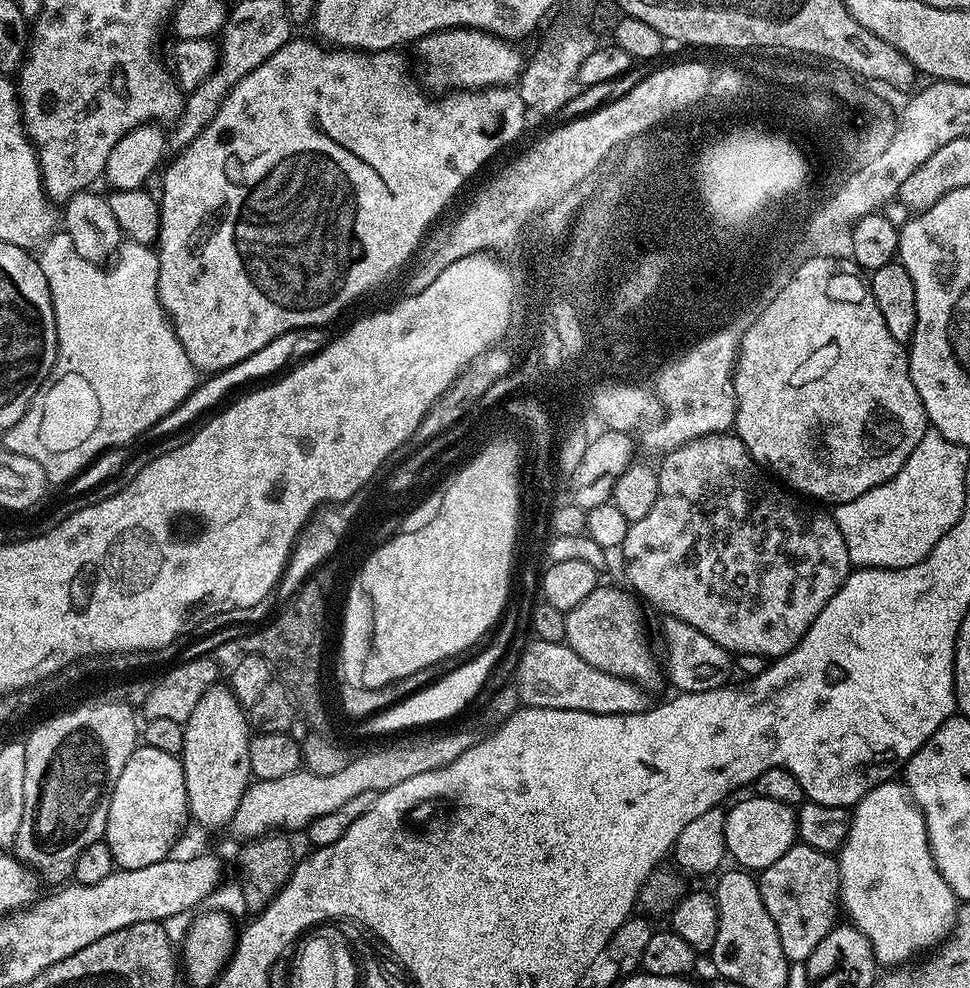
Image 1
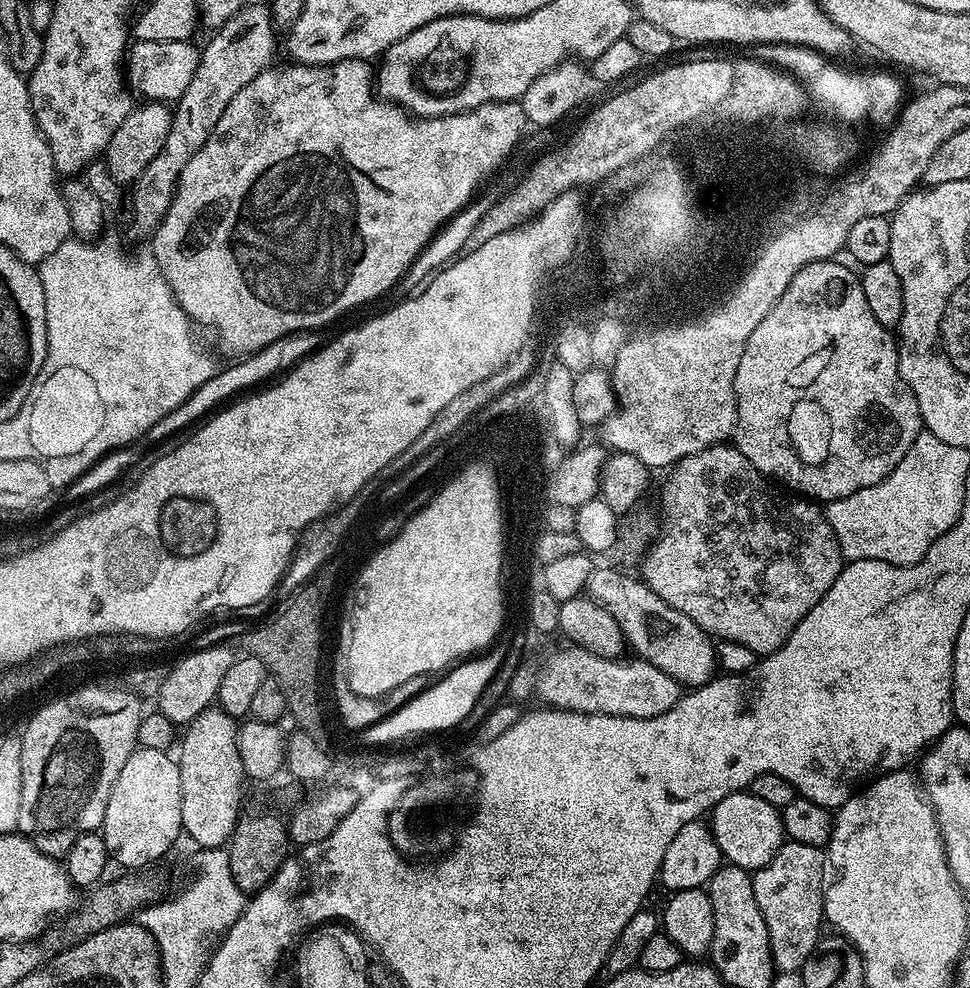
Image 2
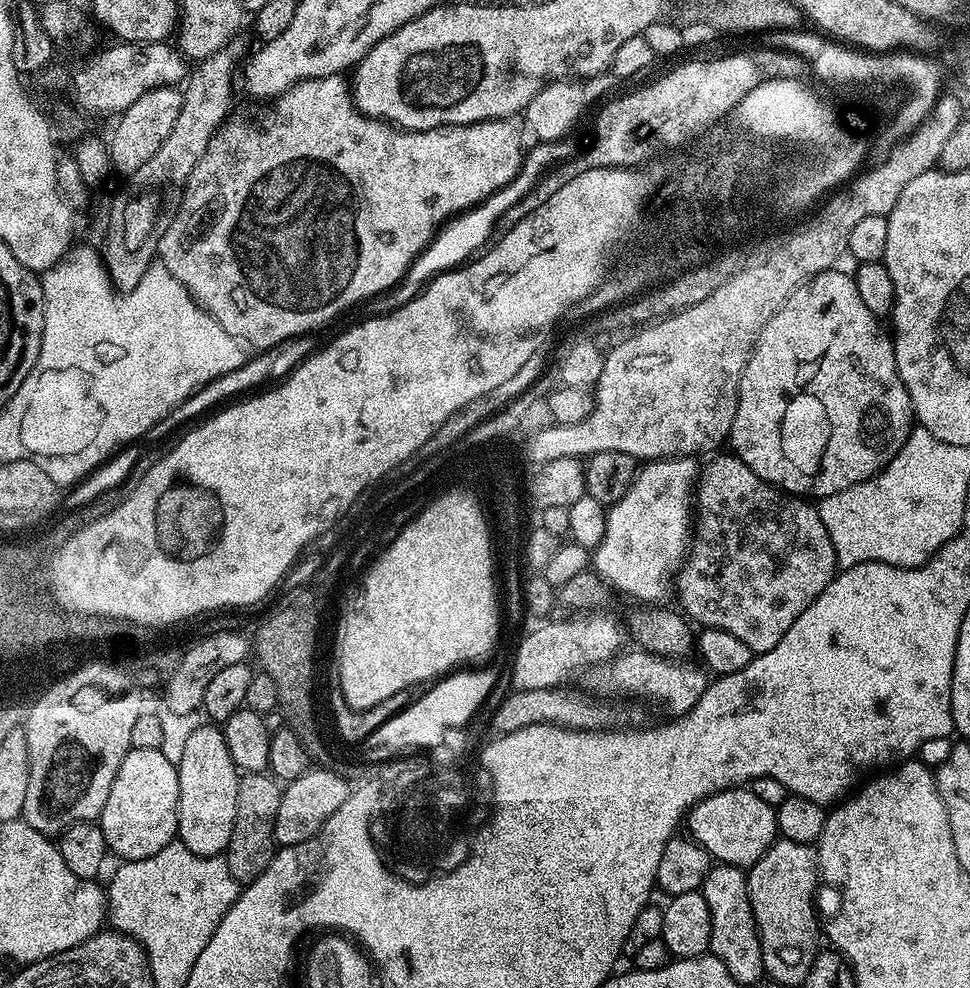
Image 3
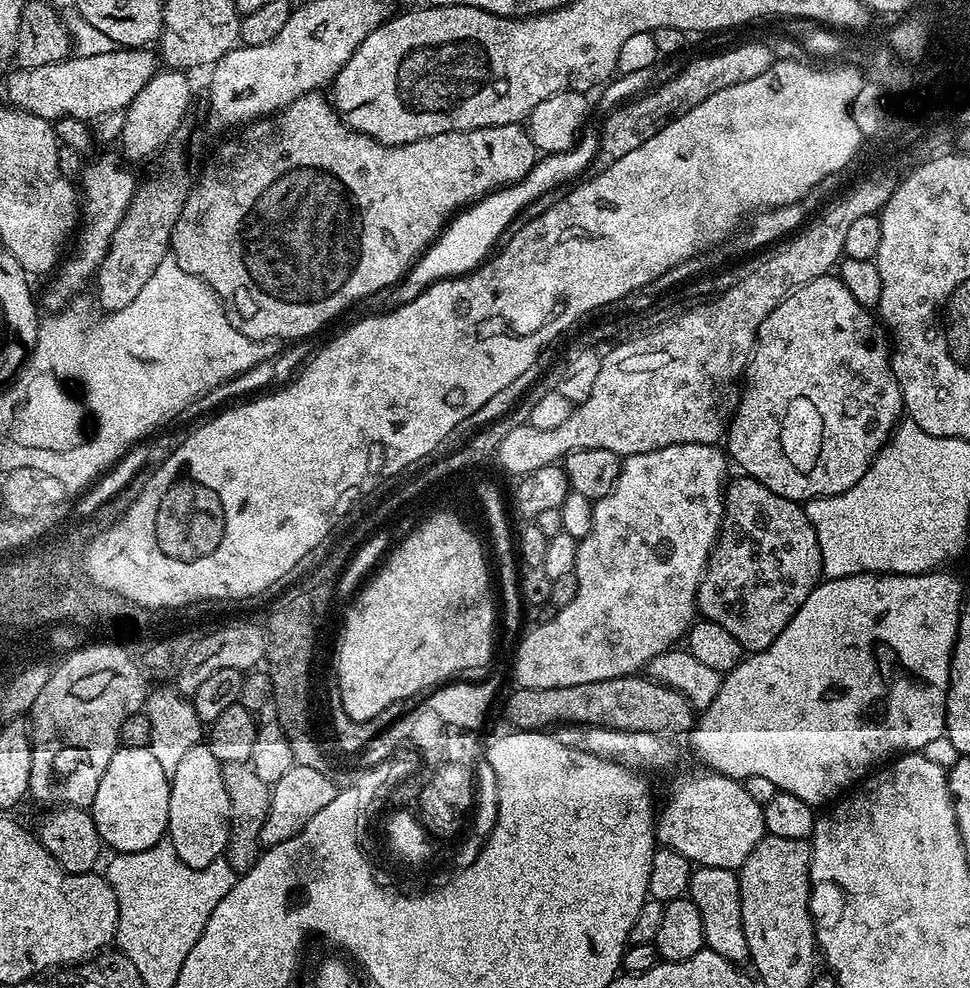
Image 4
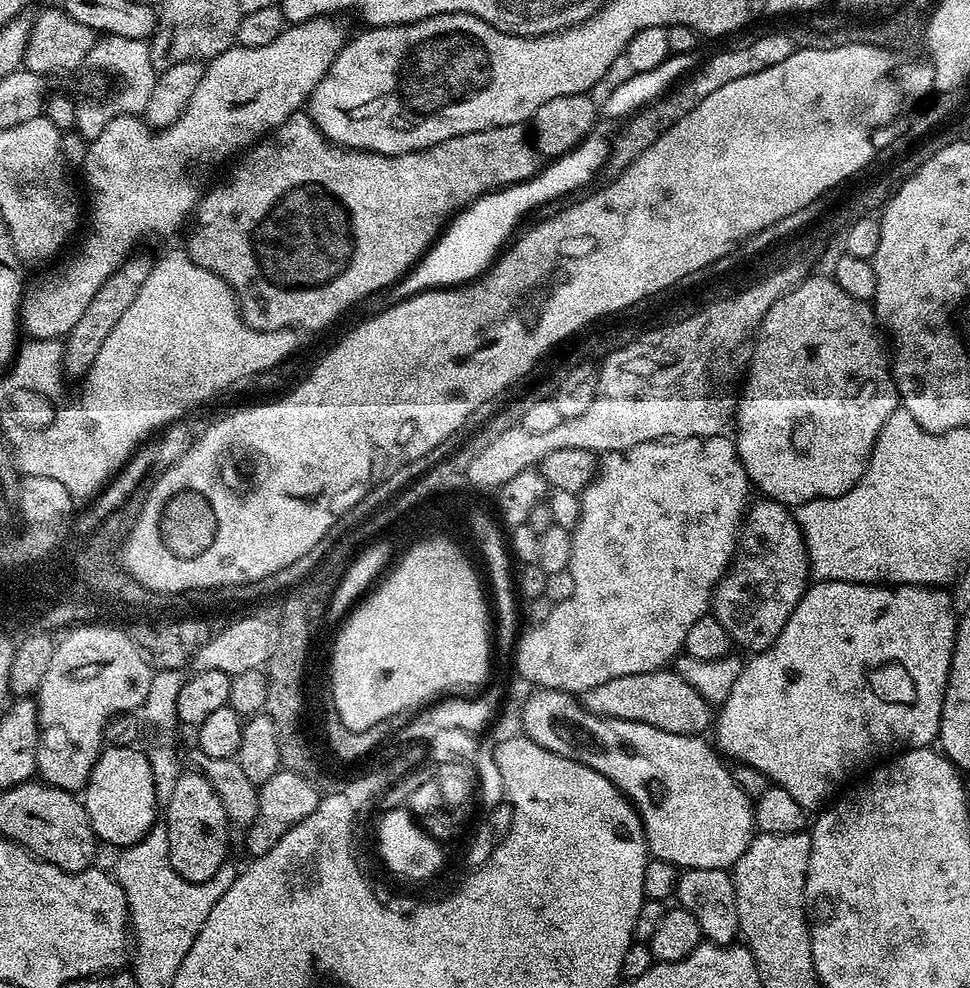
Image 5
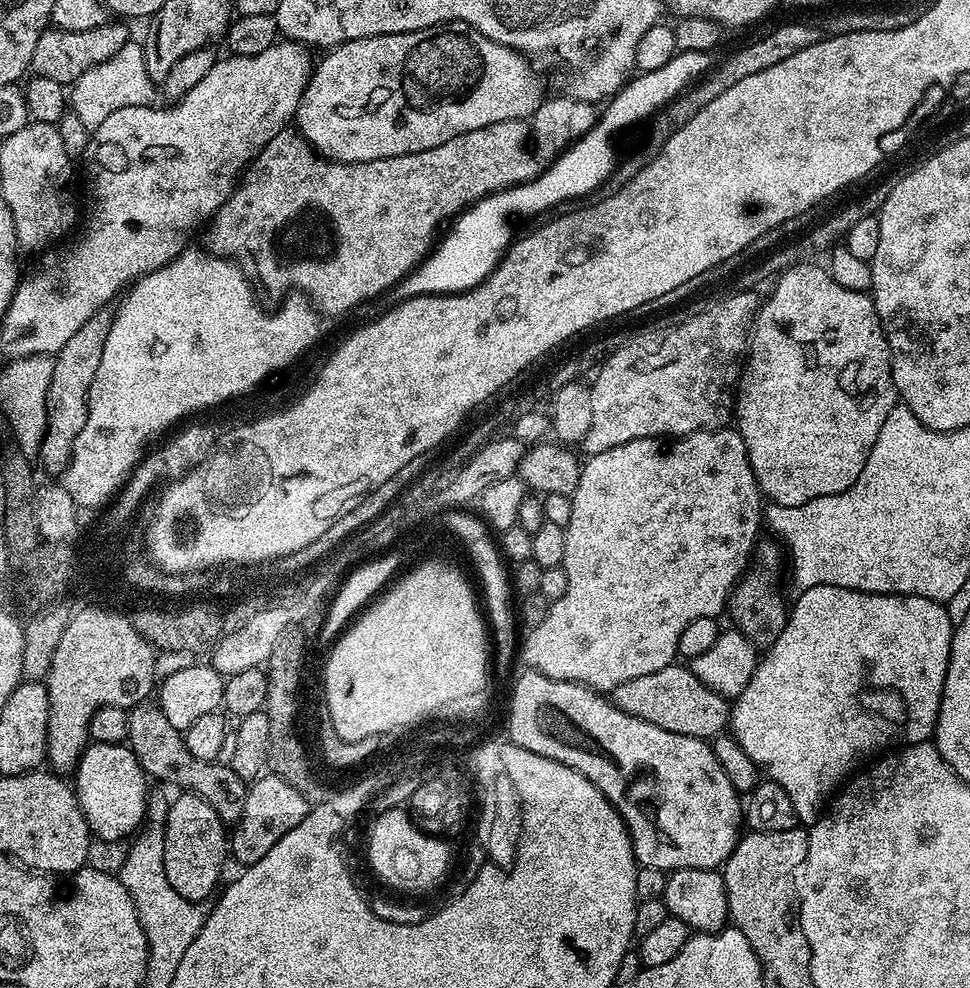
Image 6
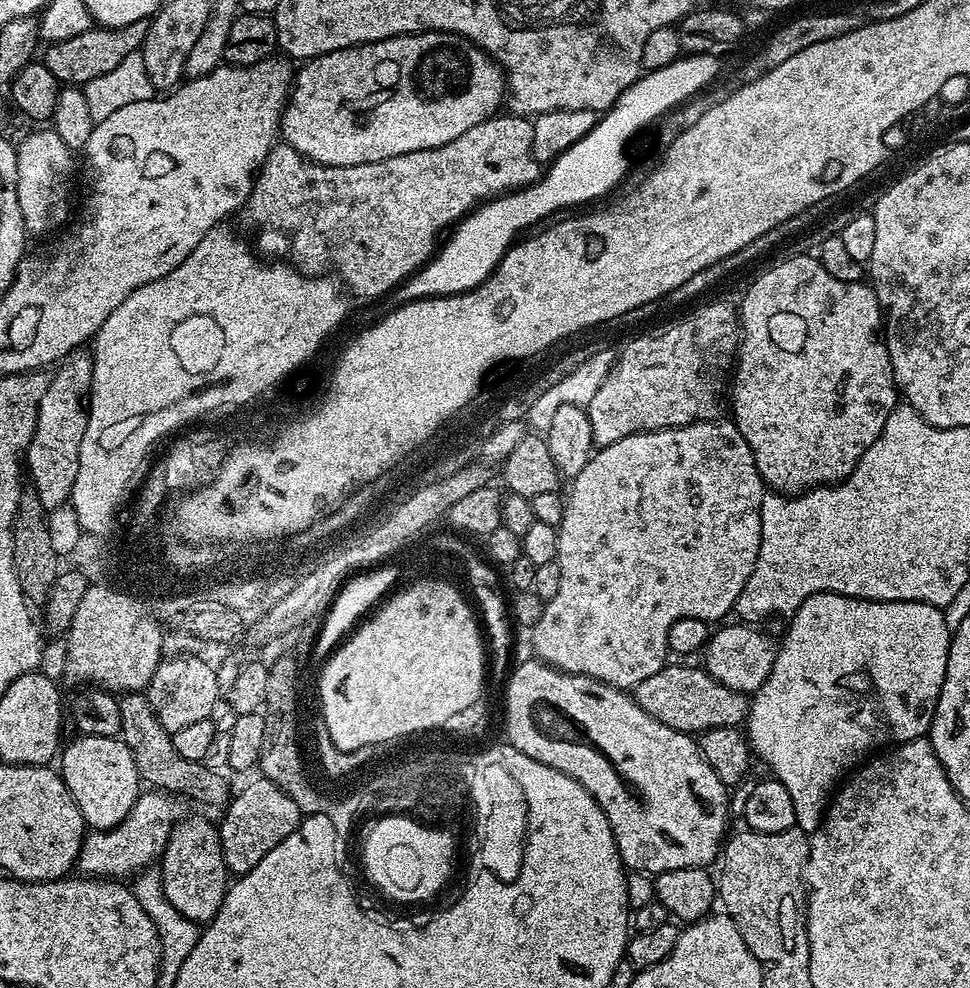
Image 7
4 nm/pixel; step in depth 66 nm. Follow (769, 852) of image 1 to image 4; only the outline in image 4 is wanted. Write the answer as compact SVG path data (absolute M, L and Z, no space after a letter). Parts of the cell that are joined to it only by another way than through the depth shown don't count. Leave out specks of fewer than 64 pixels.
M704 774L708 776L696 776L693 780L684 780L672 788L664 808L659 809L656 818L656 839L663 847L673 848L678 854L691 860L693 865L701 868L718 866L739 870L744 865L746 858L758 846L758 842L764 839L764 810L762 805L754 802L750 794L746 794L743 783L731 780L728 776Z

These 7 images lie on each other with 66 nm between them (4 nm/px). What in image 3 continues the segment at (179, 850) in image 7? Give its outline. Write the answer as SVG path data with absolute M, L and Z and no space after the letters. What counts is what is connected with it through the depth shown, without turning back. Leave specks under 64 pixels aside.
M200 726L194 730L183 749L176 769L178 774L178 839L186 849L198 856L219 856L230 842L235 824L238 786L241 773L226 750L223 731L216 726Z

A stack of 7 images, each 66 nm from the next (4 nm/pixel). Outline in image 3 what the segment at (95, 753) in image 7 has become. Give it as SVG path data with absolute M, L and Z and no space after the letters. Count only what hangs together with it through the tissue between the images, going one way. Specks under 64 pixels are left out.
M131 747L122 758L122 766L118 766L118 774L114 778L114 786L110 786L110 794L106 798L106 806L102 806L98 823L108 843L109 853L121 861L148 858L157 854L178 833L178 774L177 765L172 764L159 748L154 750L138 750Z

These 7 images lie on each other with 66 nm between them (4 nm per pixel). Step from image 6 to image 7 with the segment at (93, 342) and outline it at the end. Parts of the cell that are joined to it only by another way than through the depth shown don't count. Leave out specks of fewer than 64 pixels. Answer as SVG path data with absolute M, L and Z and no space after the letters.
M71 352L55 365L54 371L52 381L43 385L26 449L26 472L32 475L30 486L46 510L61 508L72 499L74 478L78 478L80 443L88 425L86 401L92 391L92 352Z

